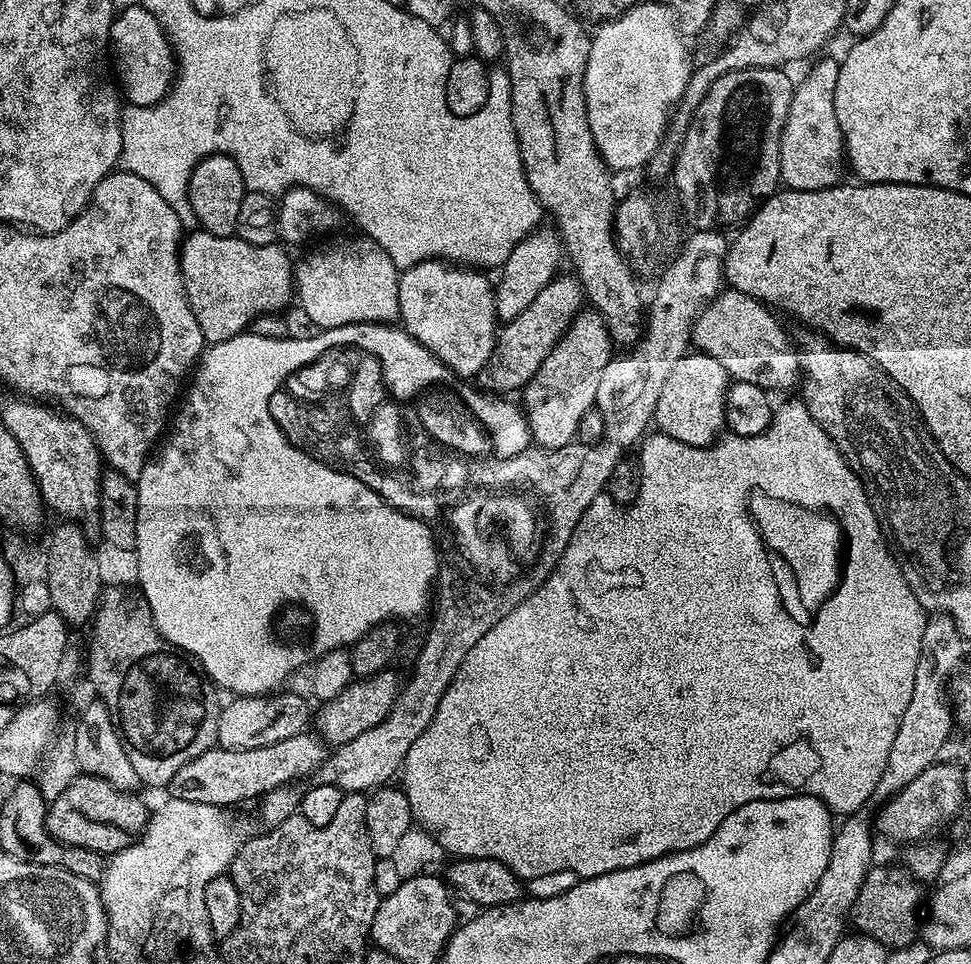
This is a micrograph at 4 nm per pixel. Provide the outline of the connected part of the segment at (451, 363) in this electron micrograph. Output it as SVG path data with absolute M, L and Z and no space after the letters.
M423 260L399 273L399 319L404 331L416 337L436 359L453 370L459 370L464 364L460 336L464 340L471 336L484 340L498 328L494 284L484 276L487 275L483 271L453 266L442 260Z

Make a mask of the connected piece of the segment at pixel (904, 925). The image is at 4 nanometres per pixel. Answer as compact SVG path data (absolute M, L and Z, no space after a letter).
M873 867L865 878L854 907L854 922L861 933L881 940L886 946L907 945L917 935L916 907L920 904L921 885L911 875L900 876L894 868Z

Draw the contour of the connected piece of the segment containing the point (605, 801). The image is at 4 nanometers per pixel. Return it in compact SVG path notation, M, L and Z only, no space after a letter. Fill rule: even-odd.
M796 399L796 400L792 400L792 401L790 401L790 402L789 402L789 404L784 404L784 405L782 405L782 406L781 406L781 408L780 408L780 405L779 405L779 407L777 407L777 408L776 408L776 409L775 409L775 412L774 412L774 415L773 415L773 418L772 418L772 424L771 424L771 425L770 425L770 427L768 427L768 431L767 431L767 432L763 432L763 433L762 433L762 434L758 434L758 435L757 435L757 436L738 436L738 435L735 435L735 434L728 434L728 435L725 435L725 436L724 436L724 437L723 437L723 438L720 438L720 439L717 439L717 441L716 441L716 443L715 443L715 444L709 444L709 445L708 445L708 447L706 447L706 448L695 448L695 447L694 447L694 446L692 446L692 445L690 445L690 444L687 444L687 443L686 443L686 442L678 442L678 441L677 441L677 440L675 440L675 439L674 439L674 438L670 438L670 437L669 437L669 436L666 436L666 435L663 435L663 434L655 434L655 435L656 435L656 436L652 436L652 437L650 437L650 436L651 436L651 435L649 435L649 436L648 436L648 437L647 437L647 439L645 439L645 440L644 440L644 441L643 441L643 444L644 444L644 443L645 443L645 444L644 444L644 449L642 449L642 450L641 450L641 452L640 452L640 460L639 460L639 459L638 459L638 467L639 467L639 469L640 469L640 495L639 495L639 496L637 496L637 497L636 497L636 499L635 499L635 500L633 500L633 501L631 501L631 503L629 503L629 504L628 504L628 505L627 505L627 506L625 506L625 505L624 505L624 504L623 504L623 503L621 503L621 501L619 501L619 500L617 500L617 499L616 499L616 497L615 497L615 495L612 495L612 494L601 494L601 495L599 495L599 496L596 496L596 497L595 497L595 498L594 498L594 500L593 500L593 501L592 501L592 502L590 502L590 504L589 504L589 506L588 506L588 508L587 508L587 509L586 509L586 510L585 510L585 512L584 512L584 513L583 513L583 514L582 514L582 516L581 516L581 518L580 518L580 521L579 521L579 522L578 522L578 531L577 531L577 532L576 532L576 536L575 536L575 540L572 540L572 547L570 547L570 548L569 548L569 550L568 550L568 555L566 555L566 556L565 556L565 558L564 558L564 563L563 563L563 564L561 564L561 566L560 566L560 572L557 572L557 573L556 573L556 576L553 576L553 578L552 578L552 580L551 580L551 583L548 583L548 584L547 584L547 587L546 587L546 588L543 588L543 589L542 589L542 591L541 591L541 592L540 592L540 594L539 594L539 595L538 595L538 596L533 596L533 598L532 598L532 599L527 599L527 600L526 600L526 601L527 601L527 602L528 602L528 604L525 604L525 602L523 602L523 601L522 601L522 603L521 603L521 606L520 606L520 607L519 607L519 611L518 611L518 612L511 612L511 613L510 613L510 614L506 614L506 618L502 618L502 622L498 622L498 623L497 623L497 624L495 624L495 625L494 625L494 626L490 626L490 630L486 630L486 634L482 634L482 638L478 638L478 642L477 642L477 643L476 643L476 645L474 645L474 647L472 647L472 648L471 648L471 650L469 650L469 651L468 651L468 653L467 653L467 654L466 654L466 658L465 658L465 659L464 659L464 661L463 661L463 662L462 662L462 666L461 666L461 667L460 667L460 668L459 668L459 669L458 669L458 670L457 670L457 672L456 672L456 677L455 677L455 678L453 678L453 680L452 680L452 681L451 681L451 682L450 682L450 686L449 686L449 687L448 687L448 688L447 688L447 690L446 690L446 691L445 691L445 692L444 692L444 693L443 693L443 694L442 694L442 698L441 698L441 699L440 699L440 701L439 701L439 702L438 702L438 710L437 710L437 711L436 711L436 713L435 713L435 714L434 714L434 718L433 718L433 719L432 719L432 721L431 721L431 722L430 722L430 726L426 726L426 730L425 730L425 731L424 731L424 733L423 733L423 734L421 734L421 735L420 735L420 737L419 737L419 738L418 738L418 742L414 742L414 746L410 746L410 750L409 750L409 751L408 751L408 753L407 753L407 754L406 754L406 758L405 758L405 759L404 759L404 766L403 766L403 769L402 769L402 777L403 777L403 776L404 776L404 781L402 781L402 787L403 787L403 790L404 790L404 793L405 793L405 794L406 794L406 798L407 798L407 799L408 799L408 801L409 801L409 802L410 802L410 810L411 810L411 811L412 811L412 819L413 819L413 821L415 821L415 823L416 823L416 824L417 824L417 825L419 825L419 827L420 827L420 828L421 828L421 829L423 829L423 830L424 830L424 831L426 831L426 832L428 832L428 833L429 833L429 835L431 835L431 836L432 836L432 837L435 837L435 840L436 840L436 841L437 841L437 843L439 843L439 844L440 844L440 845L441 845L441 847L443 847L443 848L444 848L444 850L445 850L445 853L448 853L448 854L451 854L451 855L452 855L452 856L453 856L453 857L456 857L456 858L471 858L471 857L474 857L474 856L477 856L477 857L478 857L478 858L486 858L486 859L487 859L487 860L497 860L497 861L498 861L498 862L502 862L502 863L503 863L503 864L504 864L504 865L506 865L506 866L507 866L507 868L508 868L508 869L509 869L509 870L511 870L511 871L512 871L512 873L513 873L513 874L514 874L514 875L516 875L516 876L518 876L518 877L520 877L520 879L521 879L521 881L524 881L524 882L528 882L528 880L536 880L536 879L538 879L538 878L539 878L539 876L552 876L552 875L554 875L554 874L555 874L555 872L573 872L573 874L574 874L574 875L576 875L576 878L587 878L587 877L590 877L590 876L601 876L601 875L602 875L602 874L610 874L610 873L611 873L611 872L613 872L613 871L614 871L614 870L622 870L622 869L623 869L623 868L633 868L633 867L634 867L634 866L638 866L638 865L639 865L639 864L645 864L645 863L646 863L646 862L650 862L650 861L651 861L651 860L656 860L656 859L657 859L657 858L658 858L658 857L659 857L659 856L667 856L667 855L668 855L668 853L669 853L669 852L685 852L685 851L686 851L686 850L690 850L690 849L691 849L691 848L696 848L696 847L698 847L698 846L699 846L699 844L701 844L701 843L702 843L702 842L706 842L706 838L710 838L710 834L714 834L714 830L718 830L718 826L722 826L722 822L726 822L726 818L730 818L730 814L734 814L734 810L738 810L738 809L739 809L739 808L741 808L741 807L742 807L742 806L746 806L746 805L747 805L747 804L749 804L749 803L750 803L750 802L758 802L758 801L759 801L759 800L784 800L784 799L785 799L785 798L786 798L786 797L787 797L787 796L813 796L813 797L814 797L814 798L818 798L818 799L819 799L819 800L820 800L820 801L822 801L822 802L823 802L823 804L825 804L825 806L827 806L827 808L828 808L828 811L829 811L829 812L831 812L831 813L833 813L833 814L839 814L839 812L844 812L844 813L843 813L843 814L851 814L851 813L853 813L853 812L857 812L857 811L859 811L859 810L860 810L860 809L863 809L863 808L864 808L864 807L865 807L865 805L867 805L867 804L868 804L868 803L869 803L869 801L871 801L871 798L872 798L872 795L873 795L873 794L874 794L874 792L875 792L875 786L876 786L876 785L878 785L878 782L879 782L879 779L880 779L880 778L882 778L882 774L883 774L883 772L884 772L884 771L885 771L885 770L886 770L886 766L887 766L887 762L888 762L888 759L889 759L889 758L890 758L890 756L891 756L891 754L892 754L892 747L893 747L893 746L894 746L894 742L895 742L895 739L896 739L896 738L898 738L898 730L899 730L899 729L900 729L900 727L901 727L901 726L902 726L902 718L903 718L903 717L904 717L904 715L905 715L905 714L906 714L906 708L907 708L907 707L908 707L908 706L910 706L910 698L911 698L911 697L912 697L912 695L913 695L913 694L914 694L914 682L915 682L915 681L916 681L916 676L917 676L917 666L918 666L918 662L919 662L919 661L920 661L920 656L921 656L921 654L922 654L922 652L923 652L923 643L924 643L924 634L925 634L925 622L926 622L926 620L927 620L927 617L928 617L928 614L927 614L927 611L926 611L926 610L925 610L925 609L924 609L924 608L923 608L923 607L922 607L922 606L921 606L921 603L920 603L920 602L918 602L918 600L917 600L917 596L916 596L916 595L915 595L915 594L914 594L914 592L913 592L913 590L912 590L912 588L911 588L911 586L910 586L910 585L909 585L909 584L908 584L908 580L907 580L907 575L906 575L906 574L905 574L905 571L904 571L904 570L903 570L903 567L902 567L902 566L901 566L901 563L900 563L900 566L899 566L899 564L898 564L898 562L897 562L897 560L896 560L896 559L895 559L895 558L894 558L894 556L893 556L893 554L892 554L892 552L893 552L893 549L892 549L892 548L891 548L891 545L890 545L890 542L889 542L889 539L888 539L888 542L887 542L887 540L886 540L886 538L885 538L885 536L884 536L884 535L883 535L883 534L882 534L882 533L880 533L880 524L881 524L881 528L882 528L882 520L881 520L881 517L880 517L880 516L879 516L879 515L878 515L878 512L877 512L877 509L876 509L876 508L875 508L875 507L874 507L874 506L873 506L873 508L874 508L874 509L873 509L873 508L872 508L872 506L871 506L871 504L870 504L870 502L869 502L869 500L868 500L868 496L869 496L869 493L868 493L868 490L867 490L867 487L866 487L866 486L865 486L865 485L864 485L864 484L863 484L863 483L862 483L862 481L861 481L861 479L860 479L860 477L859 477L859 476L857 476L857 475L856 475L856 473L855 473L855 472L853 472L853 471L852 471L852 469L851 469L851 468L849 468L849 466L848 466L848 464L847 464L847 462L846 462L846 461L845 461L845 460L844 460L844 455L842 455L842 453L841 453L841 452L839 452L839 450L837 450L837 448L836 448L836 443L835 443L835 442L834 442L834 441L833 441L833 440L832 440L832 439L831 439L831 438L829 438L829 436L828 436L828 435L827 435L827 434L826 434L826 430L825 430L825 429L824 429L824 428L823 428L823 426L821 426L821 424L820 424L820 423L818 423L818 422L817 422L817 421L816 421L816 419L815 419L815 418L814 418L814 417L813 417L813 416L811 416L811 414L809 414L809 413L808 413L808 406L807 406L807 404L805 404L805 403L803 403L803 402L801 402L801 401L800 401L800 400L799 400L799 399ZM749 483L762 483L762 500L768 500L768 502L764 502L764 504L770 504L770 506L762 506L762 510L764 510L764 512L766 512L766 516L762 516L762 522L760 522L760 520L758 520L758 522L756 522L756 524L752 524L752 527L749 527L749 522L748 522L748 520L745 520L745 514L744 514L744 508L743 508L743 503L744 503L744 498L743 498L743 496L744 496L744 491L745 491L745 489L746 489L746 487L747 487L747 486L748 486L748 484L749 484ZM758 544L760 544L760 556L764 556L764 564L768 564L768 576L772 576L772 588L776 588L776 604L780 604L780 612L784 612L784 616L788 616L788 620L792 620L792 624L796 624L796 628L800 628L800 632L796 632L796 648L800 648L800 651L796 651L796 652L792 652L792 660L788 660L788 662L786 662L786 652L784 652L784 650L780 650L780 652L778 652L778 656L776 656L776 646L774 646L774 644L772 644L772 642L776 642L776 638L770 638L770 640L766 640L766 596L768 596L768 594L766 594L766 592L764 592L764 582L758 582Z

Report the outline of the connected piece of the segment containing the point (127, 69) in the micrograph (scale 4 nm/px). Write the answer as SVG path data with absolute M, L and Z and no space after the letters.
M121 8L115 13L110 56L114 61L114 76L116 72L129 105L154 106L172 91L178 71L174 45L150 10Z

